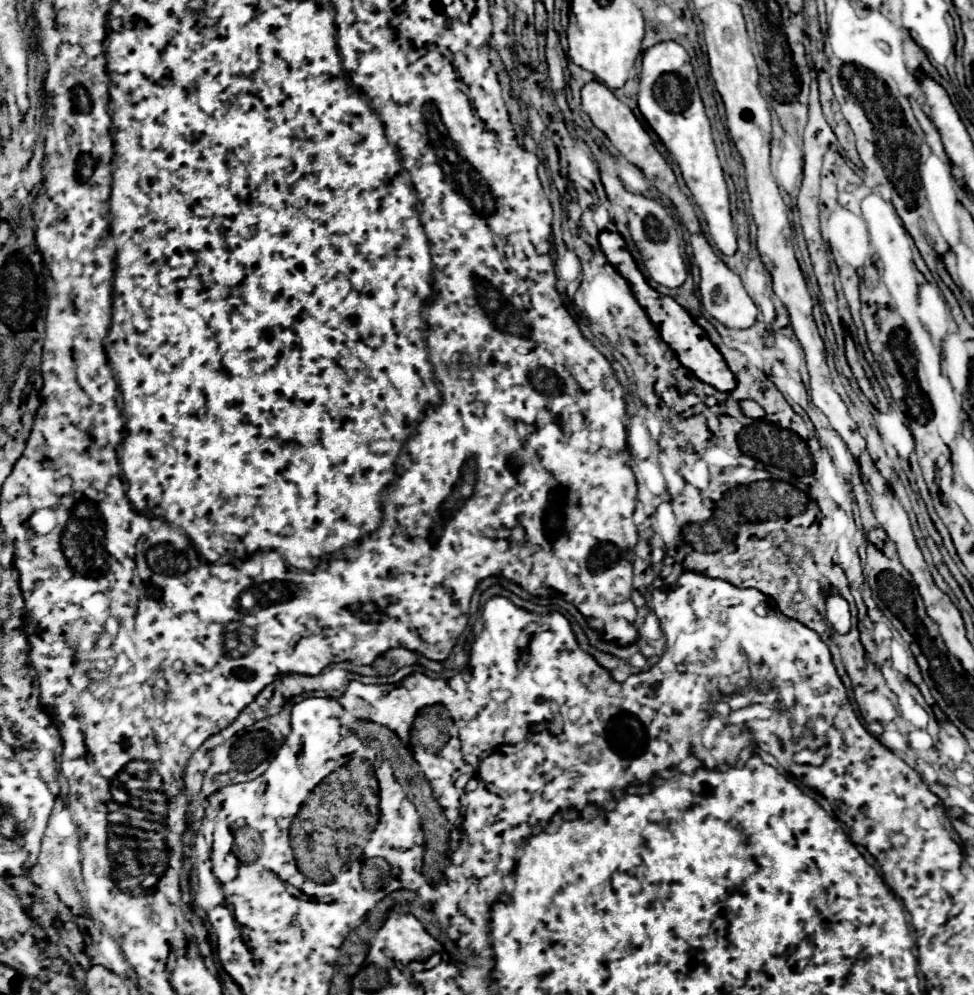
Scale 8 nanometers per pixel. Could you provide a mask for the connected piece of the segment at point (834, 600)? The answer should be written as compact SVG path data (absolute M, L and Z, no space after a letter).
M836 590L826 596L826 620L840 634L848 634L850 628L852 628L850 606L848 606L848 602Z

